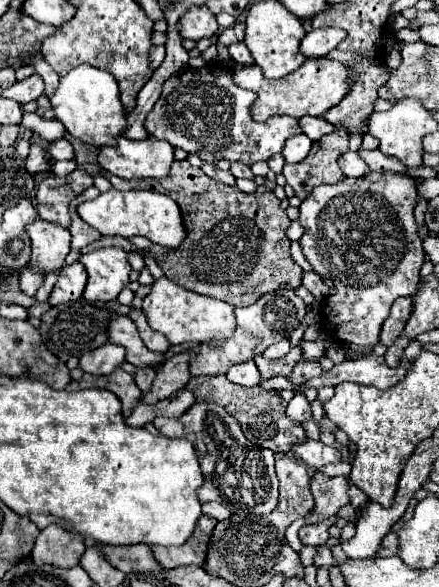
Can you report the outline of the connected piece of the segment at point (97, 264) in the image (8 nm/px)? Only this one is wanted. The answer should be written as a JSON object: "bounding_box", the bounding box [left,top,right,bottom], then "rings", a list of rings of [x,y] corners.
{"bounding_box":[79,247,131,301],"rings":[[[101,247],[81,255],[79,261],[89,273],[83,293],[87,301],[115,301],[121,289],[129,283],[131,265],[121,247]]]}

